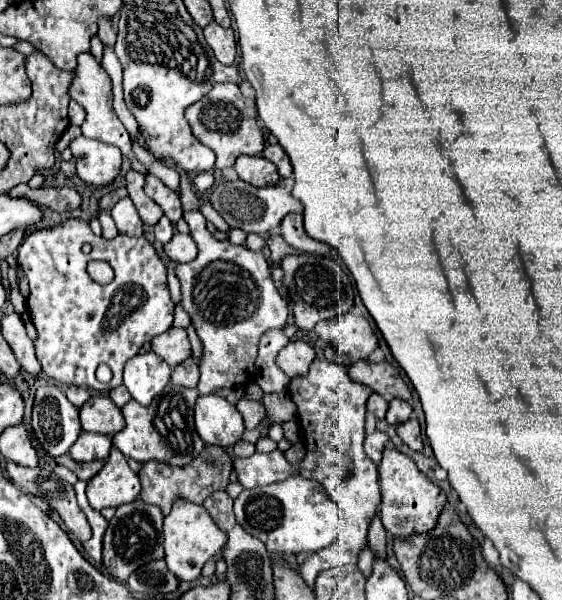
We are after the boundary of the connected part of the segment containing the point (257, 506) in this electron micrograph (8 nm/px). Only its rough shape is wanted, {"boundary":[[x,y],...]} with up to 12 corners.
{"boundary":[[291,476],[243,490],[237,522],[271,554],[339,534],[321,484]]}

